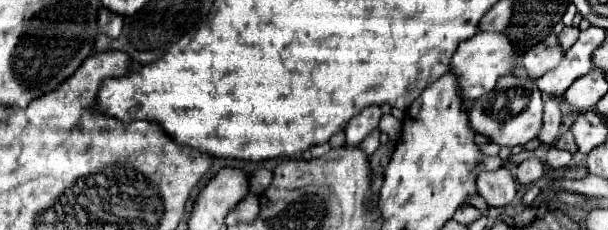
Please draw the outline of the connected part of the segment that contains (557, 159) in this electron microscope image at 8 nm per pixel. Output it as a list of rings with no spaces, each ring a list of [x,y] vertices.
[[[552,146],[552,148],[548,150],[548,154],[546,154],[546,162],[548,162],[550,168],[564,168],[564,166],[570,164],[570,160],[572,160],[572,154],[570,154],[570,152],[558,150],[558,148],[554,148],[554,146]]]

